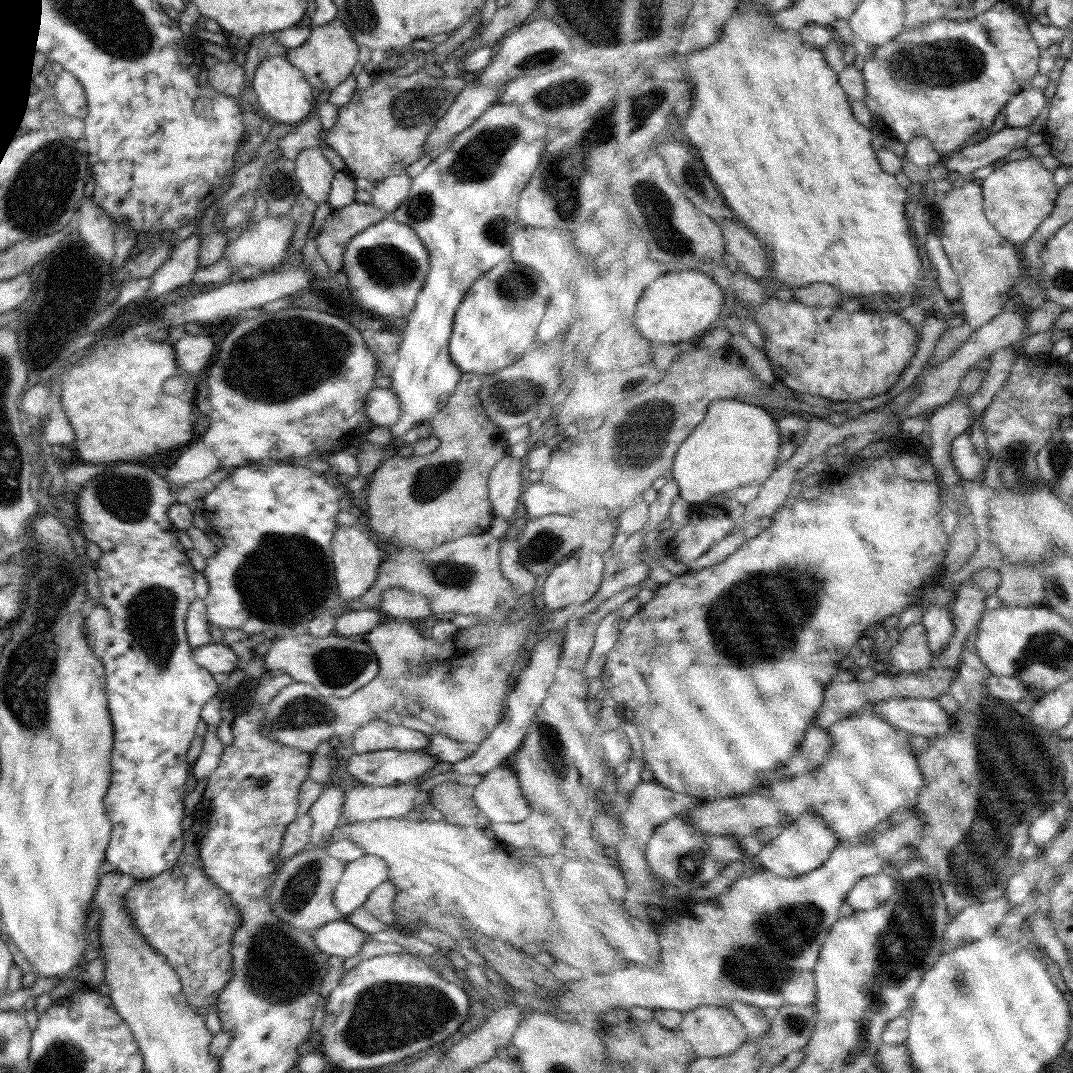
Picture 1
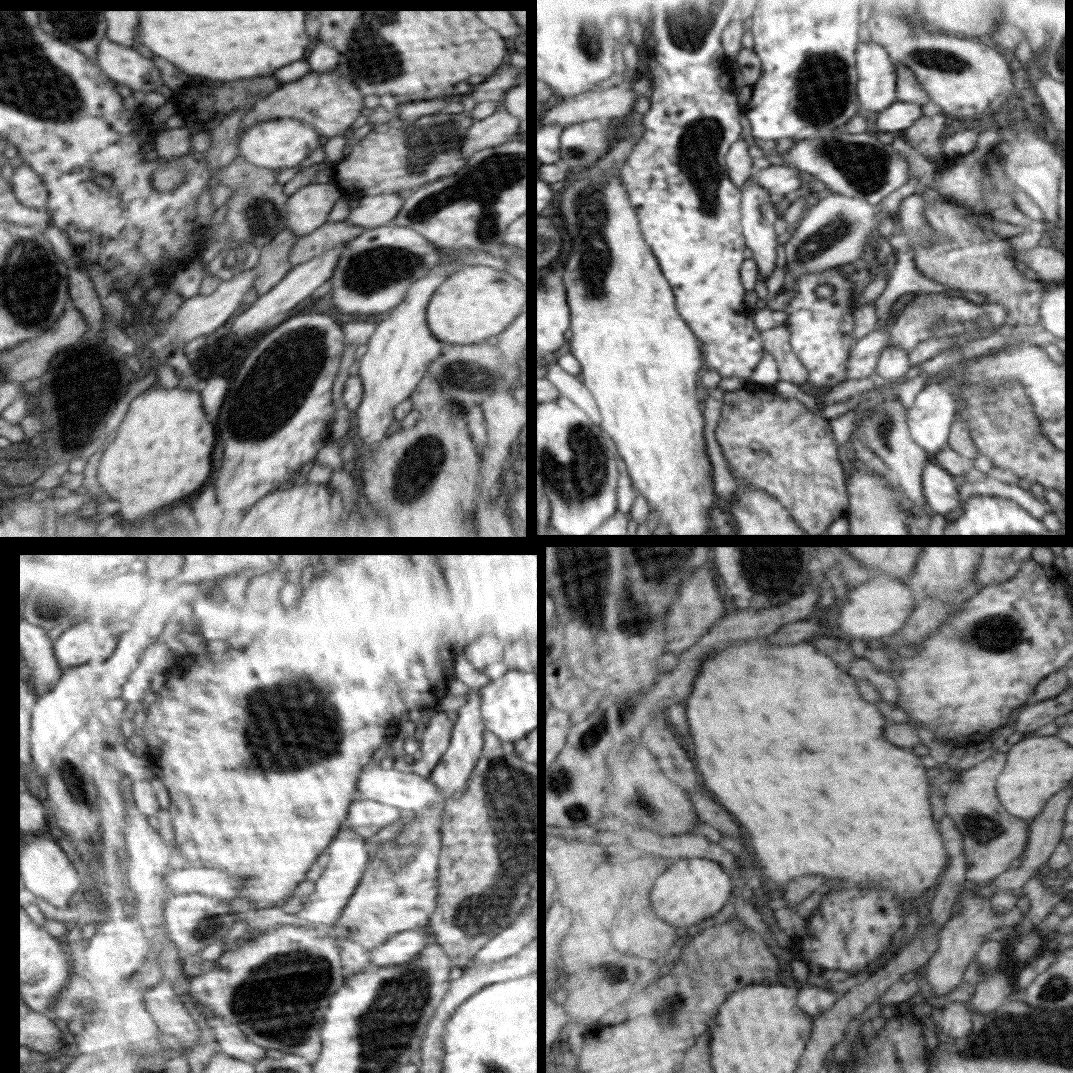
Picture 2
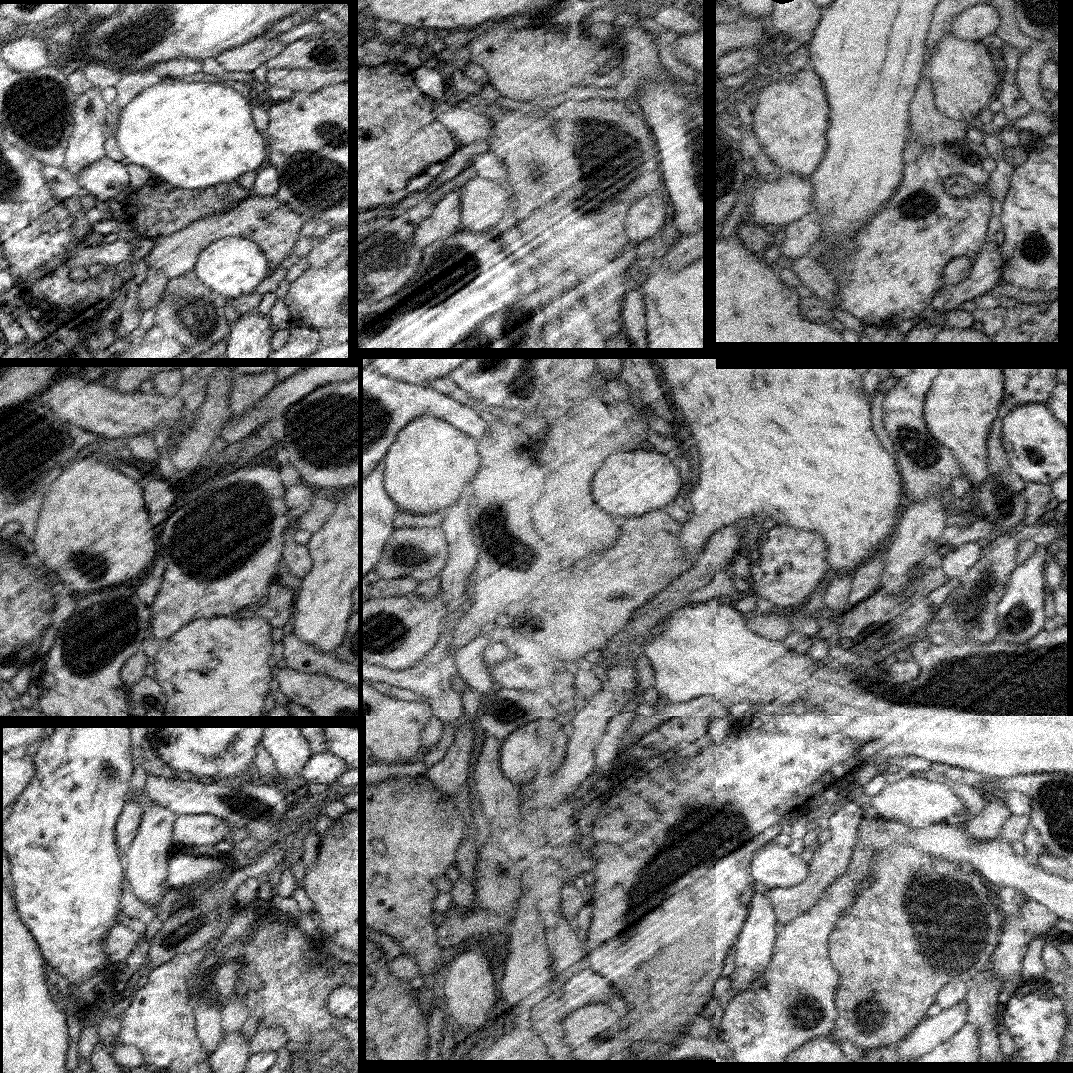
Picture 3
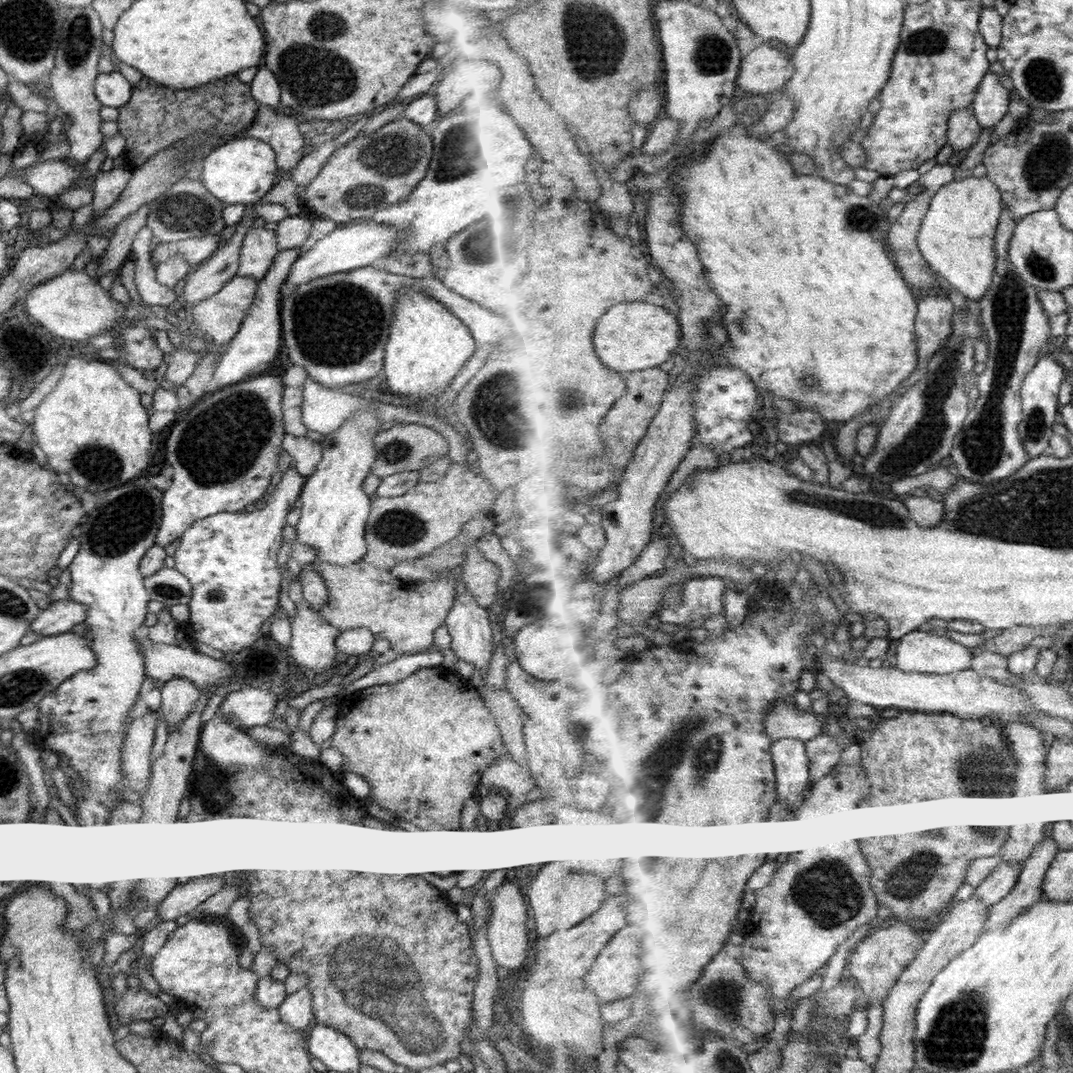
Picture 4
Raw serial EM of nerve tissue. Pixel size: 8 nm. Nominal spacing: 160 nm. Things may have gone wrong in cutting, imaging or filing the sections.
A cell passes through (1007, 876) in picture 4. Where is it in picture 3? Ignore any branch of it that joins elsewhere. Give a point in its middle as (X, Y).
(940, 1030)

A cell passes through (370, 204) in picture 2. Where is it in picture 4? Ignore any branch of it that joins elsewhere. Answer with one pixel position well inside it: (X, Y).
(259, 338)

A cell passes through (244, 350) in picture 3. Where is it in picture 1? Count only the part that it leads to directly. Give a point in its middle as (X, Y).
(315, 175)

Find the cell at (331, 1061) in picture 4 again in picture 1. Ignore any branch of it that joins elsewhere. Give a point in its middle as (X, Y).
(363, 874)

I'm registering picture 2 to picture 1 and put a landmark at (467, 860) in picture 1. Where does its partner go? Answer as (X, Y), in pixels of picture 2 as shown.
(1033, 374)

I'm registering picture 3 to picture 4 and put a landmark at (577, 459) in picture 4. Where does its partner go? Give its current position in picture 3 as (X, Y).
(574, 596)

